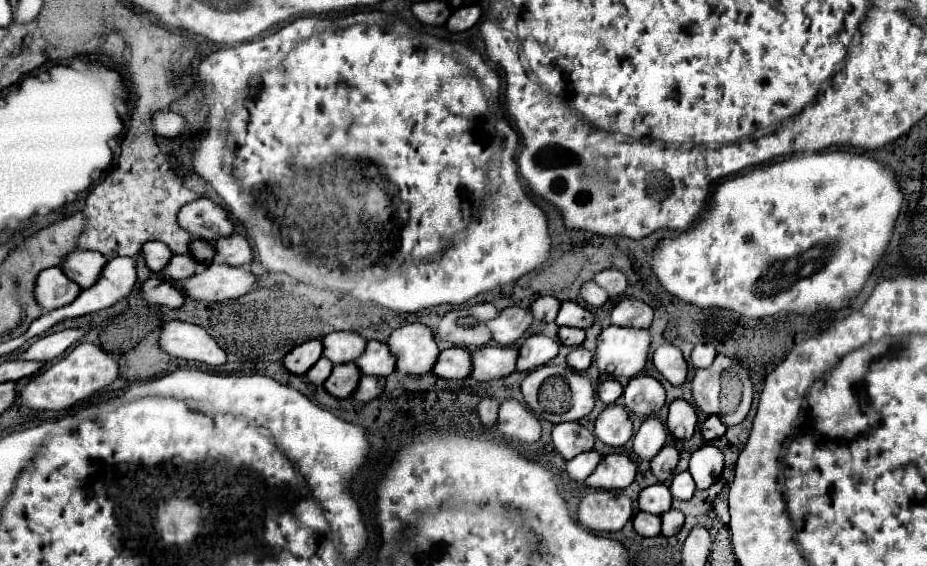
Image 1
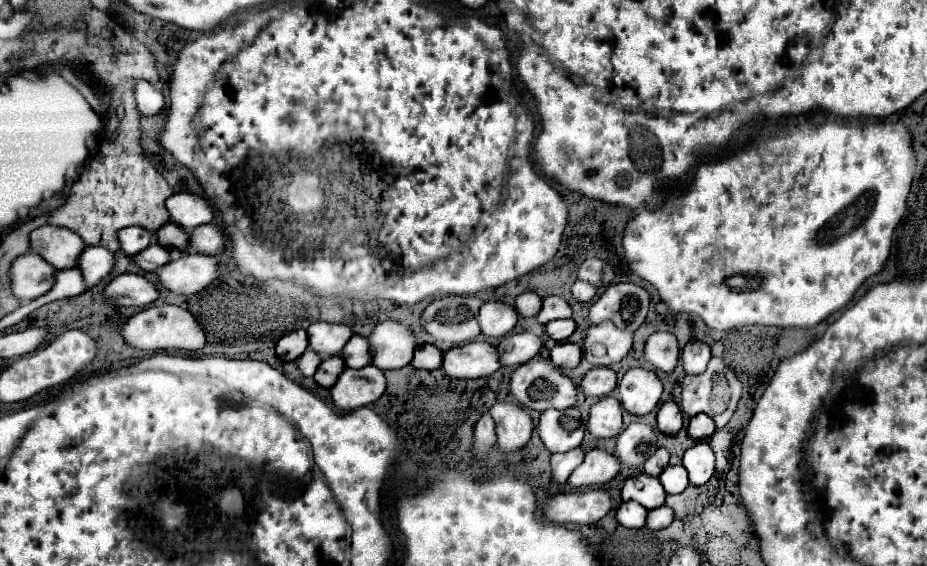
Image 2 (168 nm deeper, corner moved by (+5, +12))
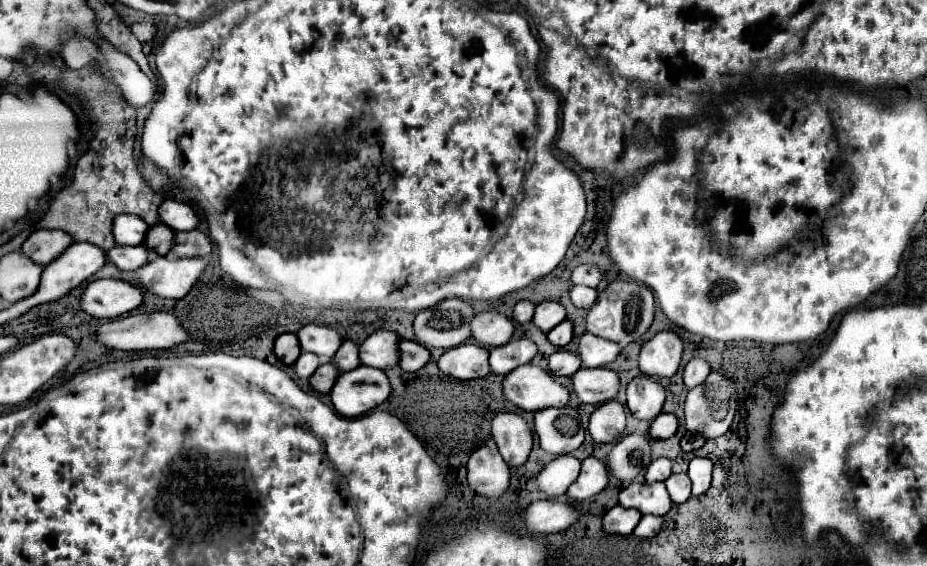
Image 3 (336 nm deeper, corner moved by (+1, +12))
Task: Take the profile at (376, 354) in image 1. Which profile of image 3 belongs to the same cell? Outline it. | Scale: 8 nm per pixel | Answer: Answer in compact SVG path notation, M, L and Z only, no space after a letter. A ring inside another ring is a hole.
M344 340L342 346L338 348L338 352L334 354L332 362L340 368L340 372L348 372L356 366L360 366L360 356L358 356L358 346L352 340Z

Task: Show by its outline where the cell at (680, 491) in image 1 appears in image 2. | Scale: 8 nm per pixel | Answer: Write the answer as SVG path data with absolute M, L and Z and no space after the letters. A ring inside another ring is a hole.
M668 466L660 476L660 482L668 494L680 494L688 488L688 472L684 466Z

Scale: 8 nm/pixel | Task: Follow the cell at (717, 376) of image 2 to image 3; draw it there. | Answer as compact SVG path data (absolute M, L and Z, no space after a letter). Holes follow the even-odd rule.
M710 372L708 378L688 390L686 396L686 428L716 438L728 432L738 404L734 382L720 372Z

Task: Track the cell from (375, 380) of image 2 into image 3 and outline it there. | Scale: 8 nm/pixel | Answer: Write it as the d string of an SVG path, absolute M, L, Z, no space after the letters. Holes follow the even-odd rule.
M358 366L350 372L342 372L330 392L332 404L338 414L356 418L390 396L390 382L382 370L370 366Z

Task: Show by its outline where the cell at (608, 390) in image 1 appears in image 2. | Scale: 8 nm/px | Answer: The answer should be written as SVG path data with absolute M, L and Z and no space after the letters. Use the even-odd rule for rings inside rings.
M602 366L586 372L582 378L582 384L580 384L582 392L590 398L604 398L614 390L614 386L616 386L614 370L602 368Z

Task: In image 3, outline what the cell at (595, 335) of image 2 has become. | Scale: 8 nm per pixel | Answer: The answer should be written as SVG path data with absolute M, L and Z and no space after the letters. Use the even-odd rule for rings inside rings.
M584 334L580 338L580 360L584 368L602 368L618 358L624 346L608 342L606 338L596 338L594 334Z

